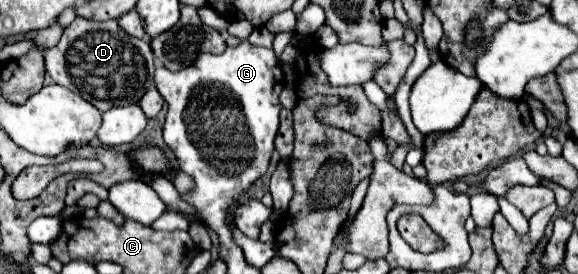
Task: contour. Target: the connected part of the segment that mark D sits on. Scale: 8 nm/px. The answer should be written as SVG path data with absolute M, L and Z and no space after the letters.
M78 16L70 26L66 26L60 42L54 48L44 48L42 54L46 62L46 72L52 76L52 80L64 88L70 88L72 92L78 92L78 96L92 102L100 112L106 112L114 106L136 104L154 82L154 56L150 44L140 38L128 36L118 26L118 20L98 22Z

